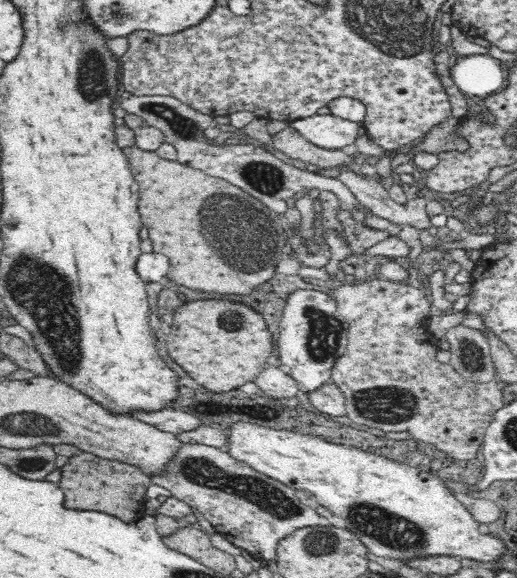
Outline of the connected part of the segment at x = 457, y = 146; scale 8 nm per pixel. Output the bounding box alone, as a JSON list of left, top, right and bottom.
[412,116,469,156]

